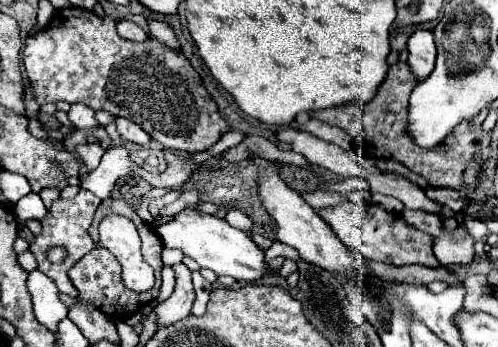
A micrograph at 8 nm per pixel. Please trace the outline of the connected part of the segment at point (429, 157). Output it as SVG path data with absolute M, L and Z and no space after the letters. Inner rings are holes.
M396 64L388 70L384 82L380 84L376 96L368 104L356 104L348 102L344 106L334 106L326 110L312 110L310 118L318 118L326 124L340 126L346 130L354 140L368 140L368 144L374 148L376 156L392 158L412 172L426 178L428 186L432 188L448 188L458 190L462 184L462 170L468 166L474 154L474 140L480 136L480 126L470 128L470 122L462 122L458 128L458 134L452 134L440 144L436 150L422 150L416 144L410 142L406 136L406 114L408 114L408 96L412 88L416 86L414 76L408 70L408 64ZM458 136L458 138L456 138ZM450 146L450 148L446 148Z

